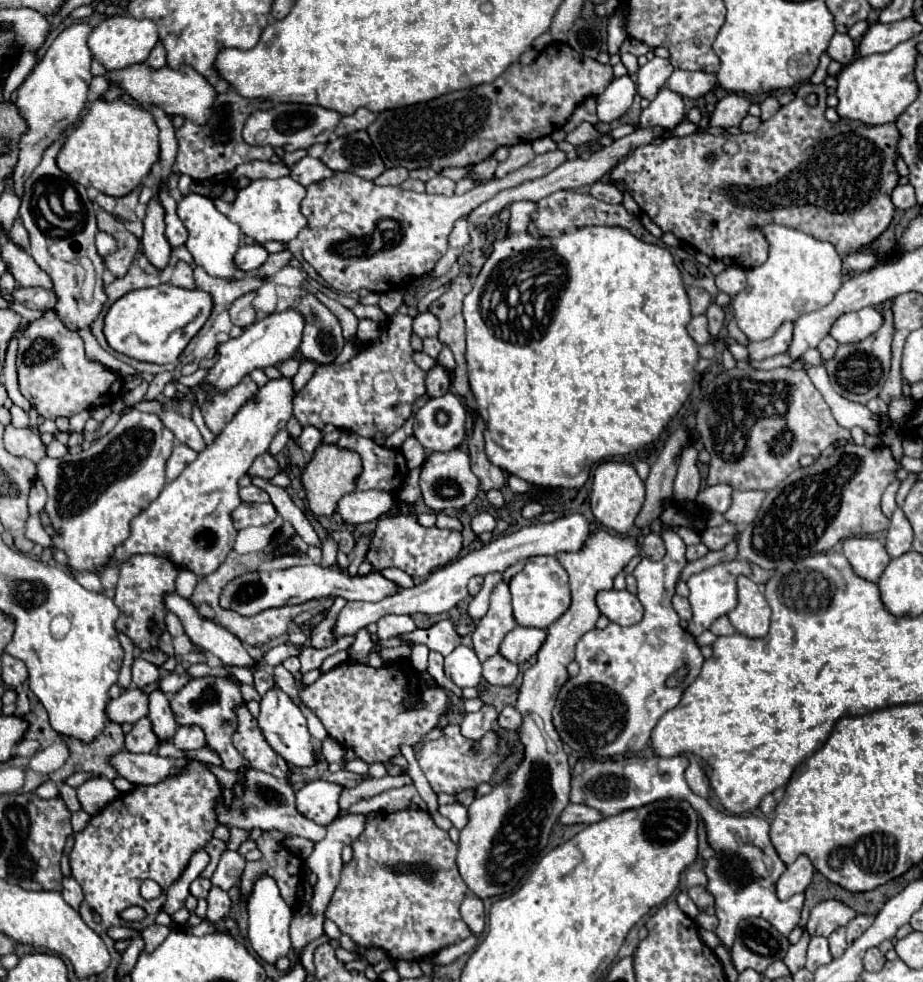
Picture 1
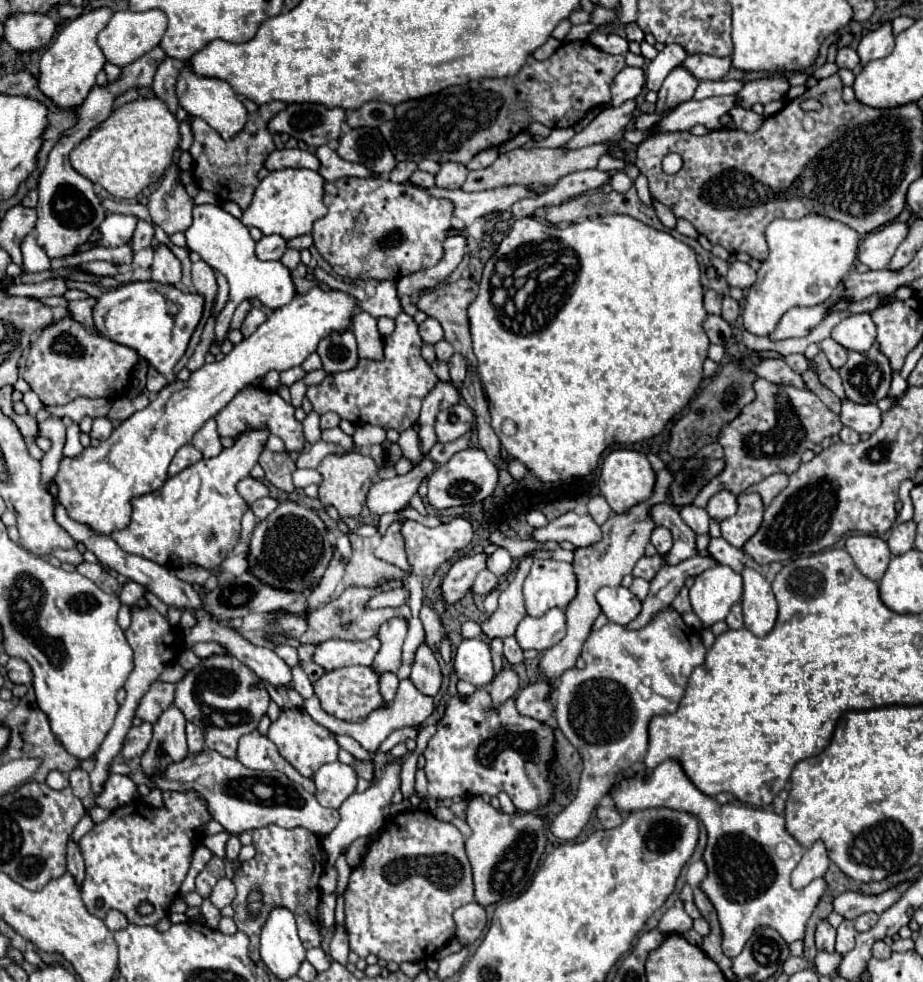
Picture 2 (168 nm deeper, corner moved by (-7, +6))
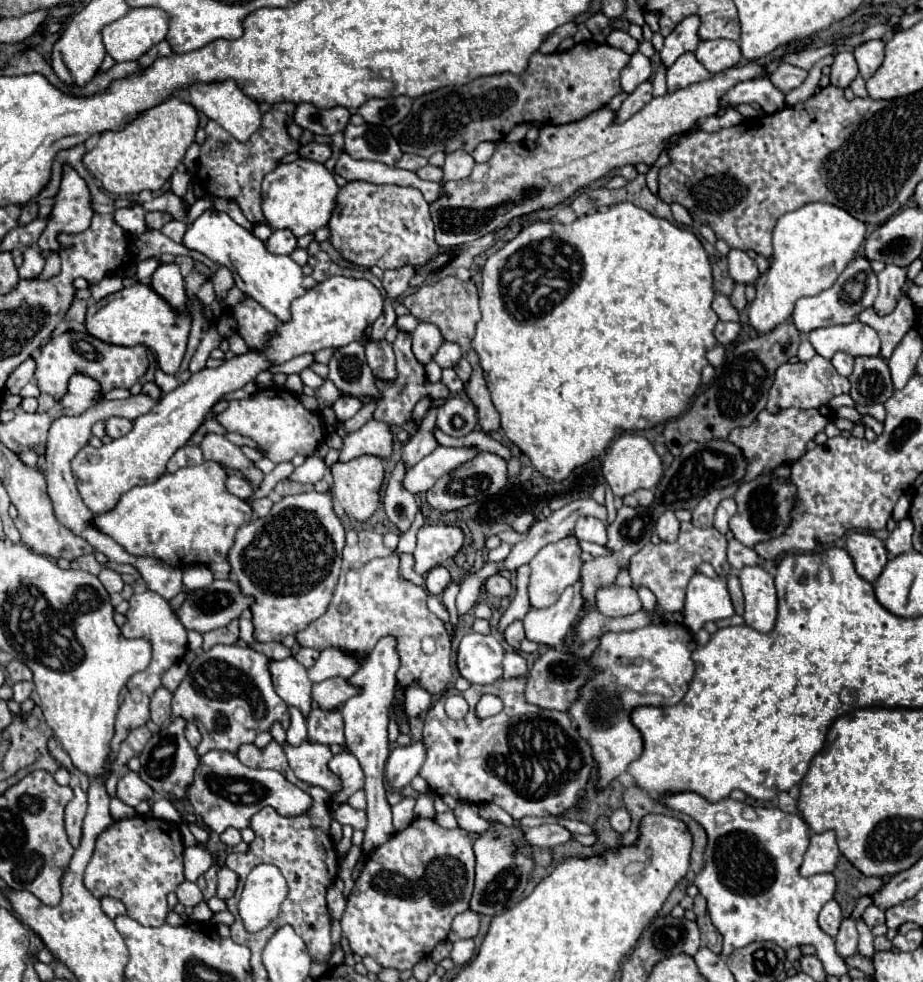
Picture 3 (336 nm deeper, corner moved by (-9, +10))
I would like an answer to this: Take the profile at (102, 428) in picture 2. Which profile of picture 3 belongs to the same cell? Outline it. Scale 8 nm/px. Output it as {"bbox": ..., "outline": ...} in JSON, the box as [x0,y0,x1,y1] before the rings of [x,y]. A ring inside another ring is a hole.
{"bbox":[105,417,133,439],"outline":[[[109,417],[105,427],[107,427],[107,435],[111,439],[119,439],[119,437],[123,437],[125,433],[129,433],[133,429],[133,421],[129,421],[125,417]]]}

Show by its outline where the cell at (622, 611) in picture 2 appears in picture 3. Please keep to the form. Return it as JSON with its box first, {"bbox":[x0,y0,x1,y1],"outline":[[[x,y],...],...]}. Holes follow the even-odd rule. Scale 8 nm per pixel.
{"bbox":[595,585,641,617],"outline":[[[607,585],[597,591],[595,607],[607,617],[623,617],[641,611],[641,601],[633,587]]]}

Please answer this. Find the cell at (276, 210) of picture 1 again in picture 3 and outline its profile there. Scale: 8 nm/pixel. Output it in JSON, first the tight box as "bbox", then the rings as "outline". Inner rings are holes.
{"bbox":[263,159,339,237],"outline":[[[309,159],[281,163],[263,179],[263,213],[273,229],[291,229],[295,237],[301,237],[329,223],[337,207],[337,191],[339,185],[323,163]]]}

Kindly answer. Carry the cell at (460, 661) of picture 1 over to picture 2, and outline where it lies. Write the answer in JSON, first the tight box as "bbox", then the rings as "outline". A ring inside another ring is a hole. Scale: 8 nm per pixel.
{"bbox":[453,637,493,687],"outline":[[[481,637],[463,639],[455,651],[453,667],[459,679],[469,681],[477,687],[489,685],[493,681],[493,663],[489,643]]]}

